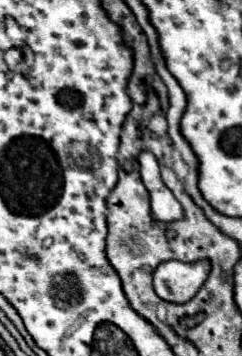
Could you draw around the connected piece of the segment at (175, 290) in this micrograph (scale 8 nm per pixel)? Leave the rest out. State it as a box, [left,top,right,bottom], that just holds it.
[154,262,210,302]

